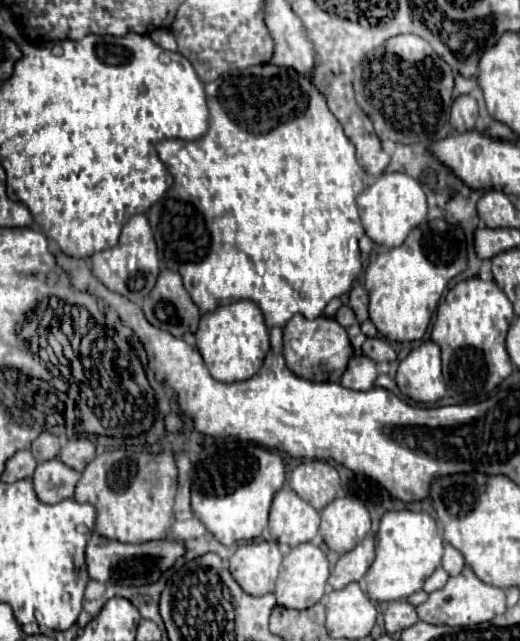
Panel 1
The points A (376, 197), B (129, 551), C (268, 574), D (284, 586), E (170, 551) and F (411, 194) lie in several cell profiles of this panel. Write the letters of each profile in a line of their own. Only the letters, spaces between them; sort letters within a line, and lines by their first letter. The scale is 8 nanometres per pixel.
A F
B E
C
D

